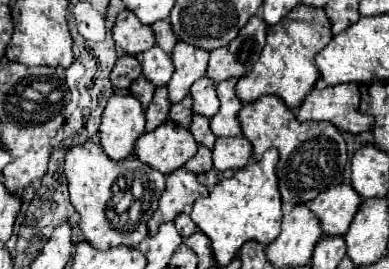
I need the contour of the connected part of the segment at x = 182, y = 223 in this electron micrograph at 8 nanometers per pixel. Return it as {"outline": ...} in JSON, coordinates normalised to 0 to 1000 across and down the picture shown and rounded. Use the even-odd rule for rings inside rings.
{"outline":[[[463,796],[463,803],[447,818],[447,833],[452,833],[458,870],[463,870],[468,885],[483,885],[488,870],[504,862],[504,833],[494,825],[494,810],[488,810],[483,796]]]}

